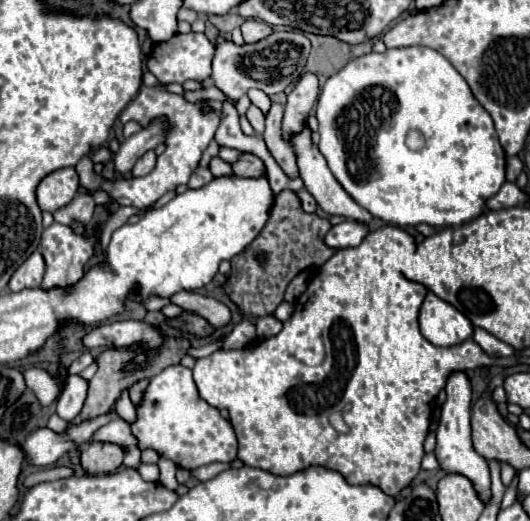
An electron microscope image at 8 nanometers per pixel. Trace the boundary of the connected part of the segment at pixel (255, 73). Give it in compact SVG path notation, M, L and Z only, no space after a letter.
M273 31L269 37L253 43L253 45L249 45L249 43L235 45L231 39L217 35L211 79L221 91L207 81L201 91L187 91L185 99L195 101L195 103L199 99L229 101L229 99L239 99L251 87L271 89L271 95L283 93L291 83L295 83L303 75L309 51L311 51L311 41L301 31Z

